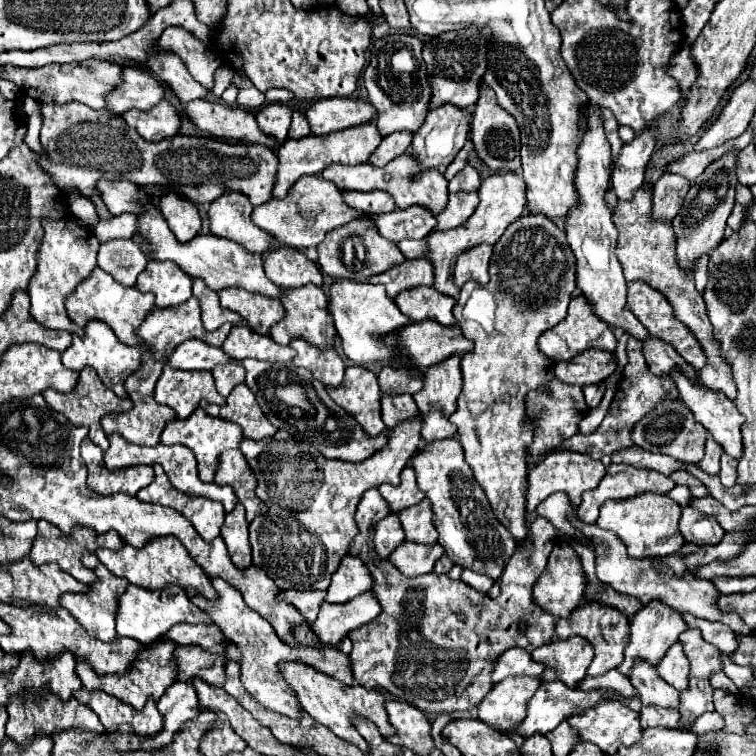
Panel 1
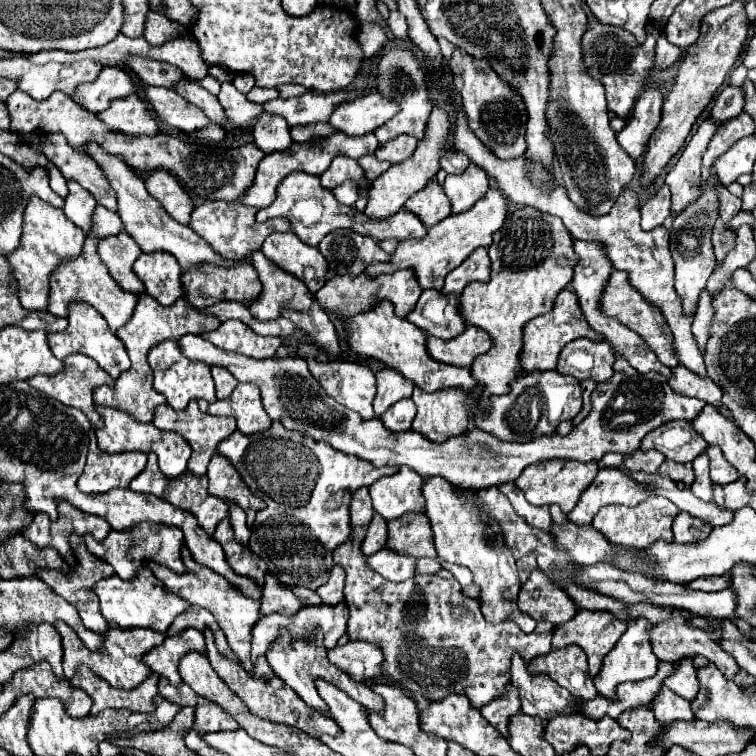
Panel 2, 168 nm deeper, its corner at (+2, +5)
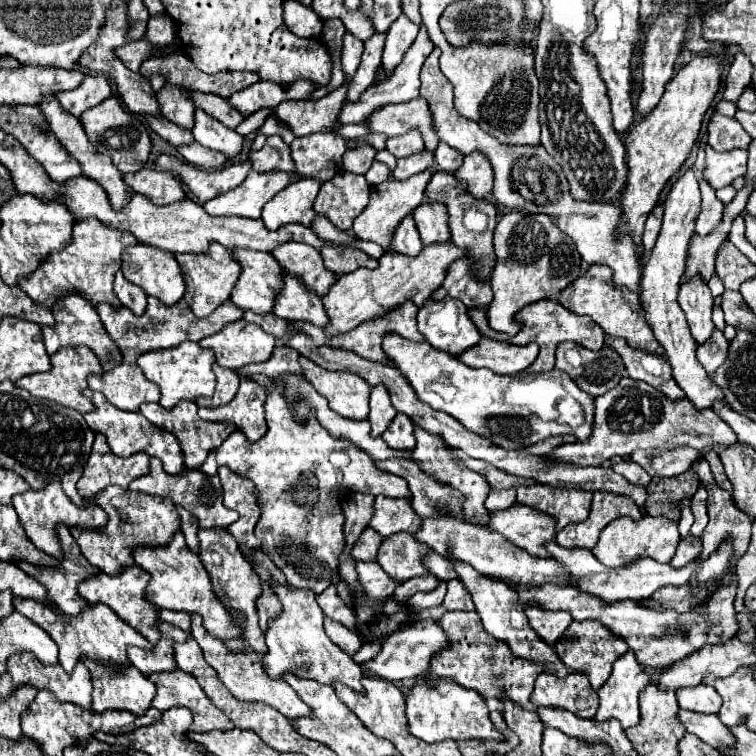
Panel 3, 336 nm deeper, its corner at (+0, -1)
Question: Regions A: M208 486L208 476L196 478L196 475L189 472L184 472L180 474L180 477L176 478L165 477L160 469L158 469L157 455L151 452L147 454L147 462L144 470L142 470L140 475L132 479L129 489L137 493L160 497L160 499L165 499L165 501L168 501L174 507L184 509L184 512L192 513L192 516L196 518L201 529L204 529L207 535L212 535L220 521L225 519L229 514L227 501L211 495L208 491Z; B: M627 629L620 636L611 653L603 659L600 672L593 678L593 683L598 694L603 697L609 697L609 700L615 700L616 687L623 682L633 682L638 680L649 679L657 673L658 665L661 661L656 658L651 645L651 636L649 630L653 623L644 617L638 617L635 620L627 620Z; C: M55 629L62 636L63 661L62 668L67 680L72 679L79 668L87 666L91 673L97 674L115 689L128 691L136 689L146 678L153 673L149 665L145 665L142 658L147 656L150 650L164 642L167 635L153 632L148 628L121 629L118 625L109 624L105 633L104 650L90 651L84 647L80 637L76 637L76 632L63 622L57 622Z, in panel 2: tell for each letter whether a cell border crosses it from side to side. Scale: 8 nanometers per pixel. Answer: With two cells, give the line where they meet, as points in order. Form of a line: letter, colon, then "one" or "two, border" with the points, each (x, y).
A: one
B: one
C: one

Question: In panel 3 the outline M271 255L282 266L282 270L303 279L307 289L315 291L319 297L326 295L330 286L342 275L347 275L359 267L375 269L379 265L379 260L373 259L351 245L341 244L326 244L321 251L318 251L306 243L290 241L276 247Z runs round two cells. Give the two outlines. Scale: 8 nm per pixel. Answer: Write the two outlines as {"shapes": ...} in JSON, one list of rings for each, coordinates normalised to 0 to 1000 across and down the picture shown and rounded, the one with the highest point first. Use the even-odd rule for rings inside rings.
{"shapes":[[[[384,319],[358,333],[380,362],[401,369],[406,382],[426,393],[446,370],[446,364],[429,352],[425,332],[405,321]]],[[[431,323],[425,329],[425,339],[429,352],[443,361],[446,368],[475,353],[496,356],[501,351],[501,344],[493,343],[464,324]]]]}

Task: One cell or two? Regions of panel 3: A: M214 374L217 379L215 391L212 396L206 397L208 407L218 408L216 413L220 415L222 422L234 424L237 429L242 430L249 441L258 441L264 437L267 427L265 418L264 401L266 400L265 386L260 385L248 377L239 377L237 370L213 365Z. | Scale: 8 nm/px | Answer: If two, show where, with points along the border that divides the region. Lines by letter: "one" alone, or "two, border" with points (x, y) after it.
A: two, border (241, 378), (233, 397), (224, 405), (216, 407)

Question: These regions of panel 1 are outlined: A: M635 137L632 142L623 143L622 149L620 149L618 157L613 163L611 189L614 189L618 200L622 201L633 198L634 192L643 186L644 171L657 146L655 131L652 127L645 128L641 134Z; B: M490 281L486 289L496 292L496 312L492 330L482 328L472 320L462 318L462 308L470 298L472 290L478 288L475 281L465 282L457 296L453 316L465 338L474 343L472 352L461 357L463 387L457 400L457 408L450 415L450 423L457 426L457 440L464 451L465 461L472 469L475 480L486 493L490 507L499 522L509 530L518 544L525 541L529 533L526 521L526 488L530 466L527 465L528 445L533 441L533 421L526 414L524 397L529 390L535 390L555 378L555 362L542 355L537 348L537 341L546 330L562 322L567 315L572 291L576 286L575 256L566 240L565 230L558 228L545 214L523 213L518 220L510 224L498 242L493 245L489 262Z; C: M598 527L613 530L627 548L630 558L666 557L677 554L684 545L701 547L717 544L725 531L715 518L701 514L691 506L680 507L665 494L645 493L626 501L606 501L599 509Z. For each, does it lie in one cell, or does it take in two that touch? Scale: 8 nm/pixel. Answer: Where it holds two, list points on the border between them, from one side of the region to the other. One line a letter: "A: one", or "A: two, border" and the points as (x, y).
A: one
B: one
C: two, border (681, 507), (677, 525), (678, 532), (685, 544)

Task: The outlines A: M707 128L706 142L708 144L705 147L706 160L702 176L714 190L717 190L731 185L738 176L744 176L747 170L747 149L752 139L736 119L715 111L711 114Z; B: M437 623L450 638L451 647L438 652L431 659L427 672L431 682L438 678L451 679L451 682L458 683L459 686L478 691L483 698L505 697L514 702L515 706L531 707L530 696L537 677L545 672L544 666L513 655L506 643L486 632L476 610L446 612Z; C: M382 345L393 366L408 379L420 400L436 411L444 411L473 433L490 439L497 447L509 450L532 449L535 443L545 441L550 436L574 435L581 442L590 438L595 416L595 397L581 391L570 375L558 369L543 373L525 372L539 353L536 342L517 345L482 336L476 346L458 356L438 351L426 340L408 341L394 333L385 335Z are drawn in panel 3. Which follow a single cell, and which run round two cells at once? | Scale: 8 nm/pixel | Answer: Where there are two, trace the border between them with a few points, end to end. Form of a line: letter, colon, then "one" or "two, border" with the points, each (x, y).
A: two, border (707, 145), (720, 151), (734, 148), (744, 148), (746, 150)
B: one
C: two, border (456, 357), (472, 367), (485, 367), (498, 374), (514, 374), (522, 370), (524, 371)

